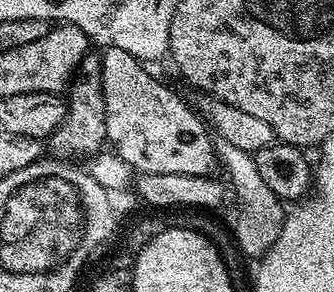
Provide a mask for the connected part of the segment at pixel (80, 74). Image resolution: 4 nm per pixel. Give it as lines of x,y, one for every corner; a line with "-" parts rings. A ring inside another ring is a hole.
88,52
79,62
70,83
71,95
66,95
67,114
63,117
59,129
49,139
49,150
63,160
83,160
94,156
104,149
107,137
107,117
102,96
103,64
98,53
-
104,142
104,146
103,146
-
87,154
87,155
86,155

